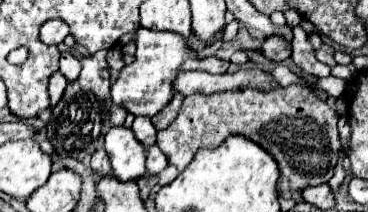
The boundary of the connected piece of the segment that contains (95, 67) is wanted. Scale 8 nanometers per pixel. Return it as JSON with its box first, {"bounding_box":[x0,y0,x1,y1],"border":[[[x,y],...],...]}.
{"bounding_box":[46,50,128,160],"border":[[[100,50],[92,56],[80,58],[80,76],[66,86],[62,100],[52,108],[54,118],[46,124],[46,136],[60,156],[86,160],[90,154],[104,146],[104,136],[110,130],[110,126],[124,124],[126,120],[128,112],[124,112],[124,108],[114,104],[110,98],[110,74],[106,60],[108,52],[110,50]]]}

